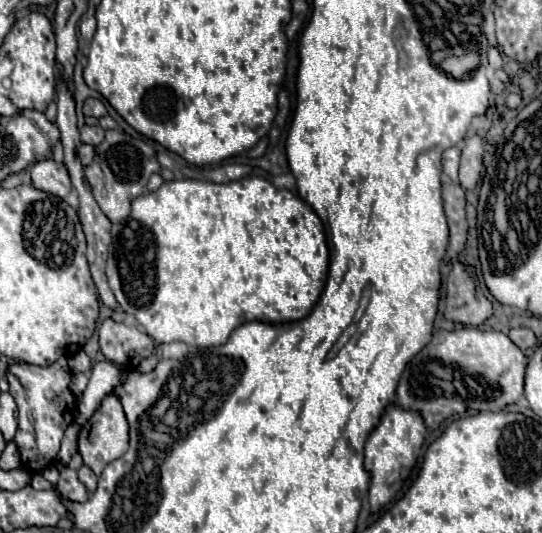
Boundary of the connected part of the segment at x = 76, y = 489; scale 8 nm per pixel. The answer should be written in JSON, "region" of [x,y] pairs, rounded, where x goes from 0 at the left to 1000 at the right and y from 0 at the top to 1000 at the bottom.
{"region":[[[114,878],[111,882],[111,901],[107,901],[107,923],[114,927],[114,934],[129,938],[129,942],[159,942],[162,923],[155,916],[155,908],[144,901],[140,882],[129,878]]]}

